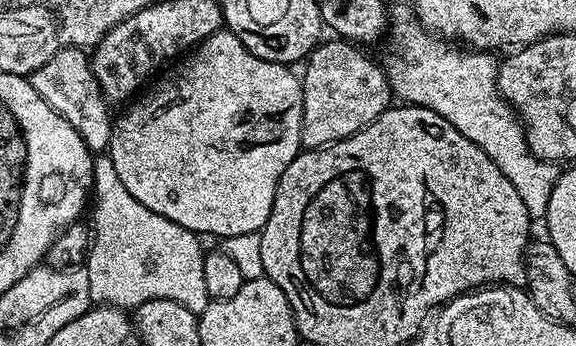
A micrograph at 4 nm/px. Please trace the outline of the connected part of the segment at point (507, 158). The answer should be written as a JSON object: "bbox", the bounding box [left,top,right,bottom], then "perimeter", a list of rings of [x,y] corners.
{"bbox":[383,17,559,220],"perimeter":[[[409,17],[396,23],[397,20],[388,32],[389,44],[385,47],[383,60],[390,92],[396,98],[398,95],[402,104],[426,107],[439,113],[439,117],[455,125],[467,141],[479,145],[479,149],[483,149],[483,153],[499,165],[499,173],[503,173],[503,177],[507,177],[507,181],[511,181],[511,185],[518,190],[530,218],[542,220],[557,184],[559,167],[531,153],[517,112],[497,88],[498,60],[493,60],[494,56],[488,51],[462,49],[434,37],[416,18]]]}

